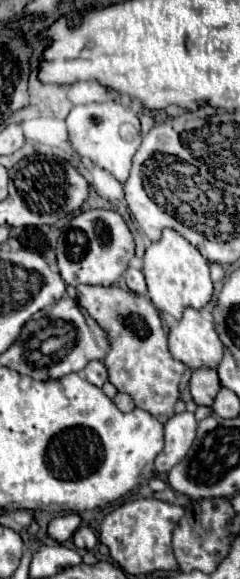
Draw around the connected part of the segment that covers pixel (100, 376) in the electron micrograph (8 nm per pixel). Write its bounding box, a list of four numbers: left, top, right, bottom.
[84,362,108,388]

